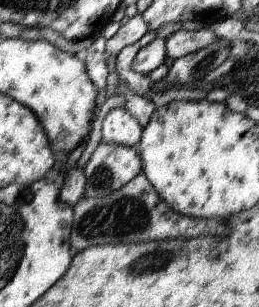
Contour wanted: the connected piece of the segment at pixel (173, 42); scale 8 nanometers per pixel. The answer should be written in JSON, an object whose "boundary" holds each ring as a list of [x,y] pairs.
{"boundary":[[[208,26],[200,31],[177,31],[164,41],[166,55],[177,60],[211,46],[218,39]]]}

